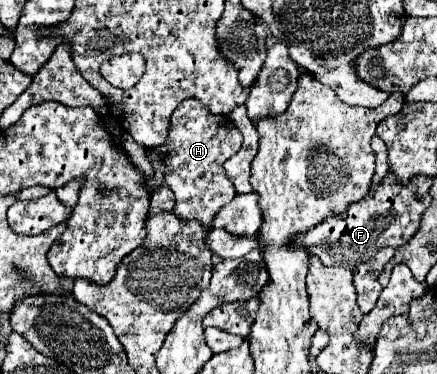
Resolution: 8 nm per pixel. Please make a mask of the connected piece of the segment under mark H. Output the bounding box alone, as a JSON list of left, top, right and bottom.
[143,100,241,228]

